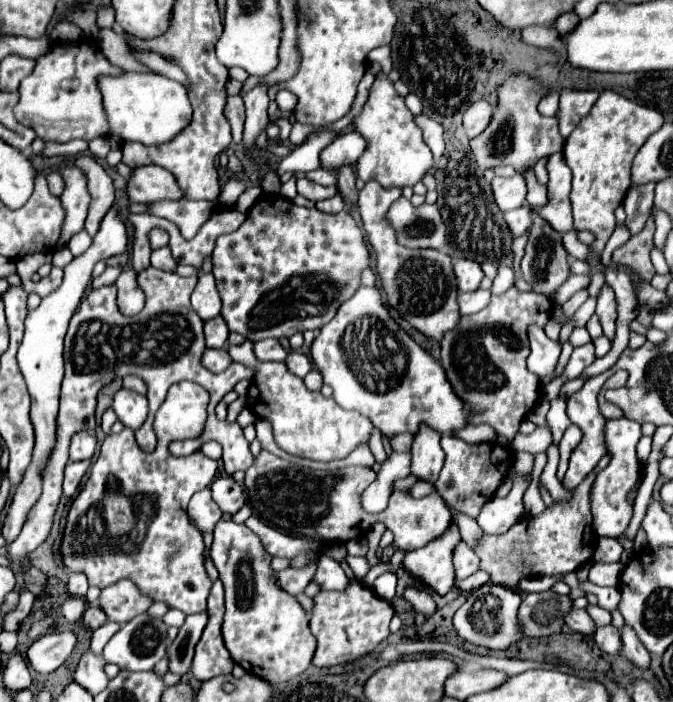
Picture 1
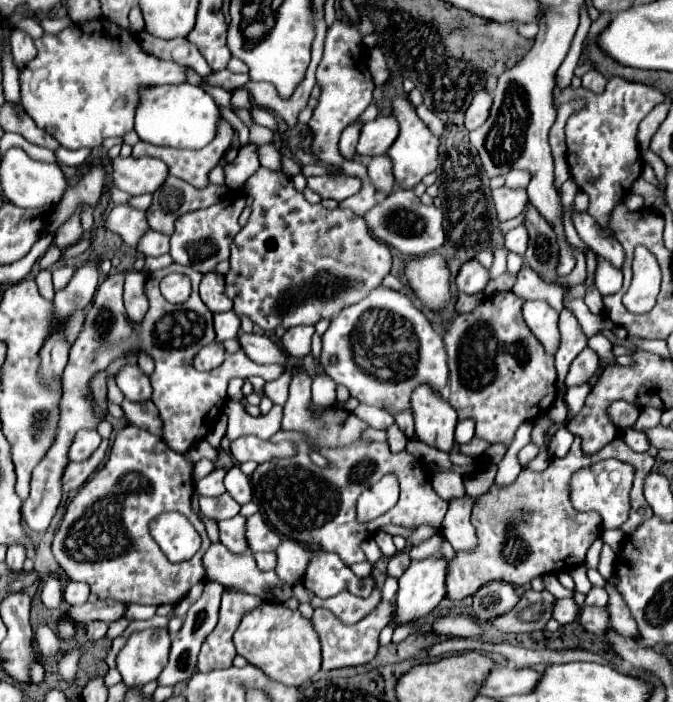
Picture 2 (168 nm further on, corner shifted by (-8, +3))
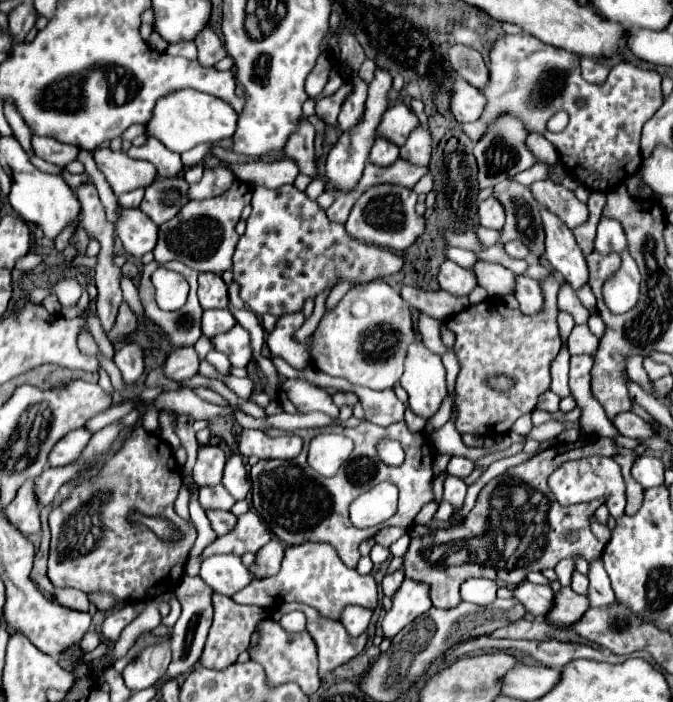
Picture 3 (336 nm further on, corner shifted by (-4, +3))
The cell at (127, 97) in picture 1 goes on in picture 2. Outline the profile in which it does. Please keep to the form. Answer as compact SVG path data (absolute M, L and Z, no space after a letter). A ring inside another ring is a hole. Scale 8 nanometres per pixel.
M192 84L178 86L156 86L142 90L142 100L136 110L136 132L140 140L170 146L170 148L204 148L218 134L222 120L220 108L210 94Z

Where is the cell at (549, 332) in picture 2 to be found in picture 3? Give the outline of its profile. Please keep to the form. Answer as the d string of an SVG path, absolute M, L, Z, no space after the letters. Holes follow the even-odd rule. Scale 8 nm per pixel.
M518 276L514 296L520 302L520 312L526 316L534 316L544 308L544 294L542 294L542 288L536 280L530 280L526 276Z

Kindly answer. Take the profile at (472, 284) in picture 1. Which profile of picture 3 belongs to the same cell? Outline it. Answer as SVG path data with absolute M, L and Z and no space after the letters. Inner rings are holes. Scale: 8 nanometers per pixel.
M446 260L440 266L438 282L440 282L442 290L446 290L446 292L450 292L454 296L468 296L478 286L474 270L460 268L458 264L454 264L450 260Z

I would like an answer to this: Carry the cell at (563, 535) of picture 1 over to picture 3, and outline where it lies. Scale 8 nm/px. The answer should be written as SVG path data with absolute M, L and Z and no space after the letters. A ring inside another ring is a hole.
M580 438L574 444L554 444L548 450L534 456L532 460L528 460L528 462L516 466L516 468L510 468L502 476L490 480L480 490L478 500L476 500L474 508L470 510L470 514L458 526L454 526L452 530L438 530L432 538L412 540L408 552L404 554L404 574L412 580L430 584L430 598L432 598L432 604L436 608L454 608L454 606L460 604L460 586L468 578L490 578L490 580L500 580L506 586L518 586L520 582L526 580L528 572L554 568L564 558L574 558L576 556L576 558L584 558L586 562L592 562L592 558L600 556L600 540L590 530L590 516L600 506L600 500L562 508L552 498L552 492L548 490L548 476L558 466L562 466L568 460L576 460L576 458L582 458L582 456L588 456L588 454L608 456L608 458L614 458L620 464L622 476L624 476L624 482L626 482L627 503L625 514L630 516L636 514L636 510L640 510L640 506L642 506L644 490L638 482L634 484L634 478L630 474L630 468L638 458L634 450L628 450L628 448L622 448L622 446L618 448L618 444L614 440L608 440L608 438ZM418 546L420 546L420 556L424 552L424 556L438 556L440 560L418 560ZM458 554L464 554L462 562L460 562L460 558L456 558Z

